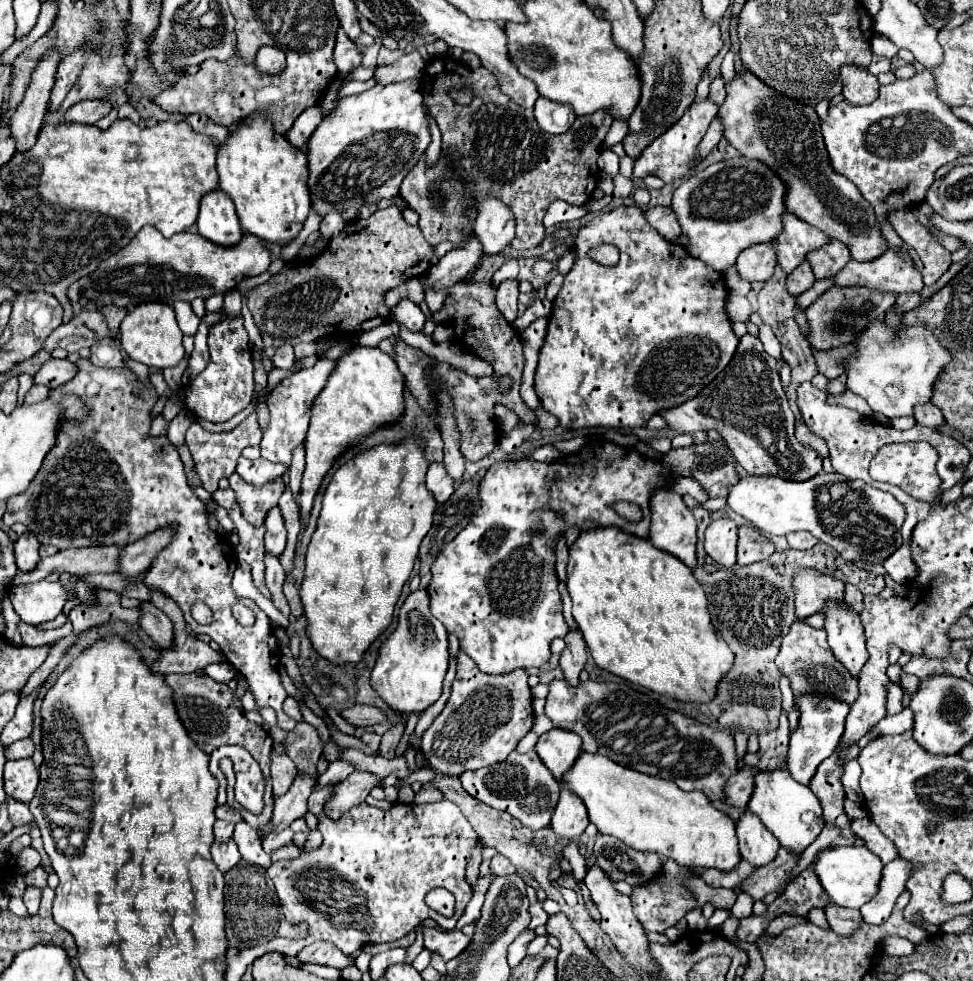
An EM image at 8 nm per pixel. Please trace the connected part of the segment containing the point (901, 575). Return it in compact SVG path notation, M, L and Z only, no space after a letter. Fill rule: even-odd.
M901 545L885 561L885 569L887 569L889 577L897 583L909 583L909 581L913 581L913 577L917 577L917 565L913 565L911 549L907 545Z

